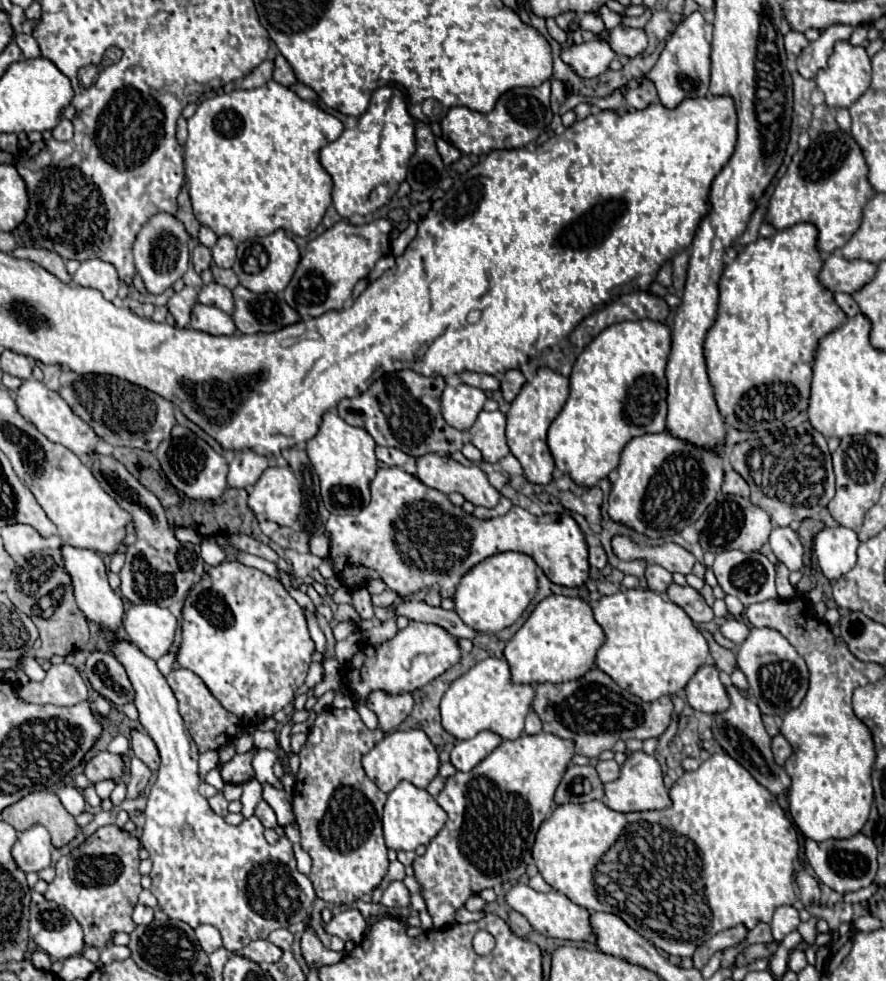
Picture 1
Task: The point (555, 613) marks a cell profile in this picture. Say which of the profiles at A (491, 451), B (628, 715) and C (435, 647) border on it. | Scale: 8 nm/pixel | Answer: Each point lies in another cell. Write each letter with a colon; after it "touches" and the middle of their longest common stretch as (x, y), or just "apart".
A: apart
B: touches (564, 681)
C: apart

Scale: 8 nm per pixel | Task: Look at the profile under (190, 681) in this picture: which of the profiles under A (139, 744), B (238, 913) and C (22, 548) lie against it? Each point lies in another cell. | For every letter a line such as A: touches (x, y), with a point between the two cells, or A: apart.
A: apart
B: touches (180, 715)
C: apart

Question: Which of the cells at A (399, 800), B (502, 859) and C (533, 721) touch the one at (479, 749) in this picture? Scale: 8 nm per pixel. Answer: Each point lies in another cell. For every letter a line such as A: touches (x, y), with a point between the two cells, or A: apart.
A: apart
B: touches (481, 759)
C: apart

